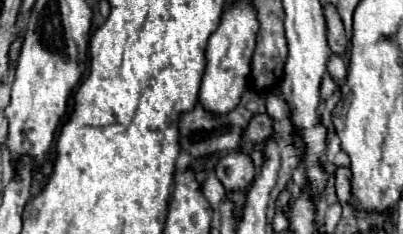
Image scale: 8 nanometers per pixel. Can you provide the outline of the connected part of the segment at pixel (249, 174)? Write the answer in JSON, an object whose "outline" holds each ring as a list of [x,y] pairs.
{"outline":[[[228,152],[216,162],[218,180],[224,184],[228,192],[244,190],[252,180],[256,170],[252,168],[252,160],[244,152]]]}

